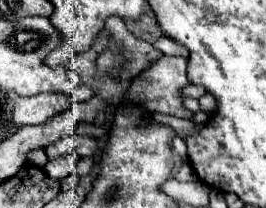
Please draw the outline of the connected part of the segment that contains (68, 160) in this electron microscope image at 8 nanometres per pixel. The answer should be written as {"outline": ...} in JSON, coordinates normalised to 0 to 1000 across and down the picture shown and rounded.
{"outline":[[[274,726],[274,736],[259,736],[259,745],[244,745],[244,755],[222,755],[222,764],[207,764],[207,774],[184,774],[184,784],[162,803],[162,822],[169,822],[184,851],[229,870],[229,861],[244,861],[259,832],[274,832],[289,764],[297,764],[297,745]]]}

